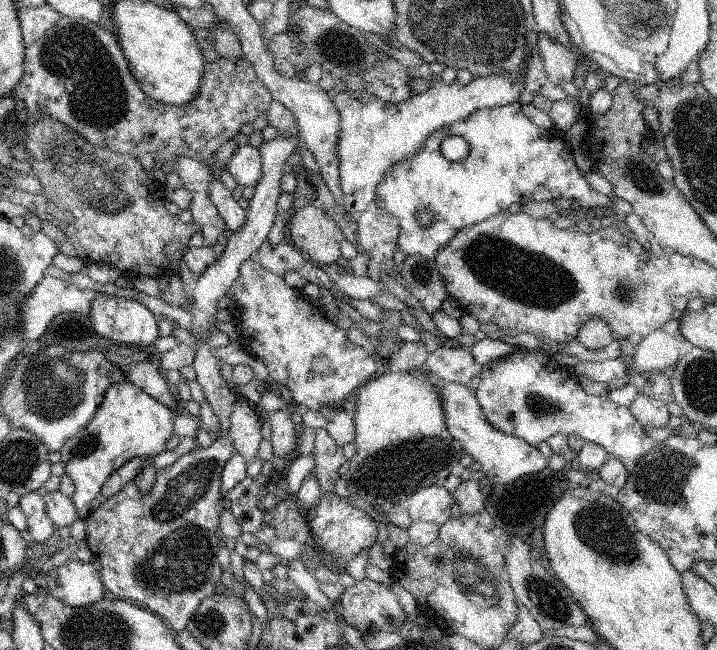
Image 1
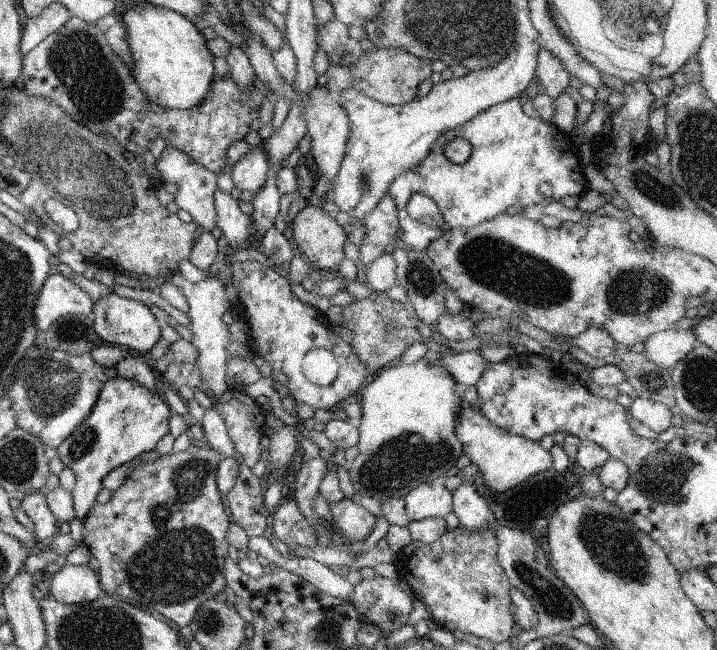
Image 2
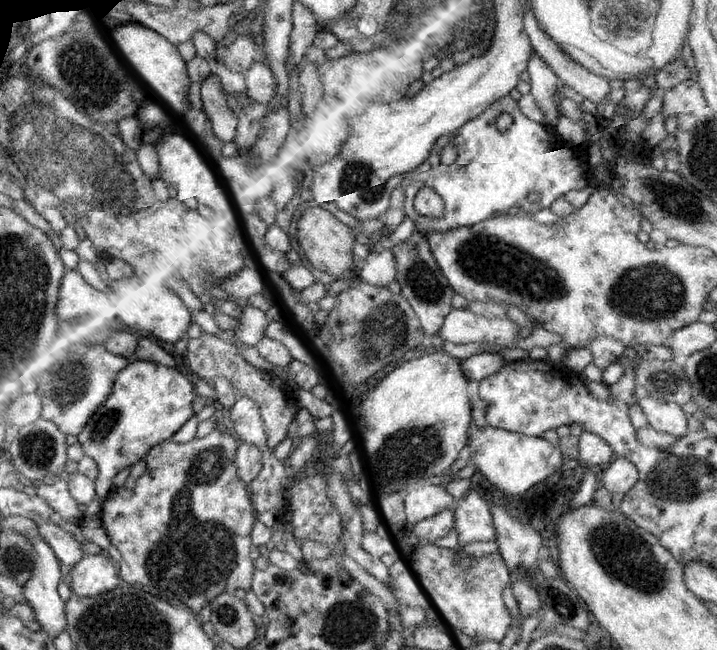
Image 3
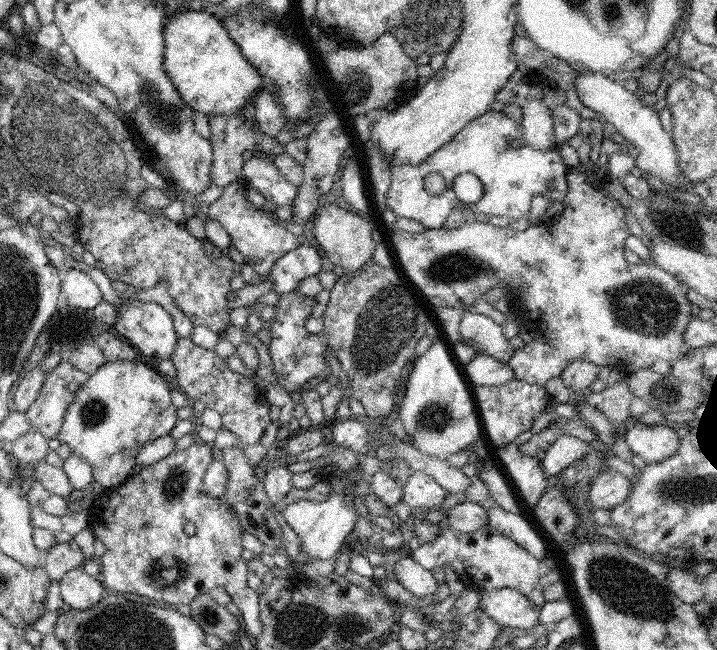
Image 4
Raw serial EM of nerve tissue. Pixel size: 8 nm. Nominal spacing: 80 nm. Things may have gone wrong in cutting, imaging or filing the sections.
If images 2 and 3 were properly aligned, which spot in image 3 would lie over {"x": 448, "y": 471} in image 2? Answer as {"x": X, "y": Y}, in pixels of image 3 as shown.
{"x": 450, "y": 472}

